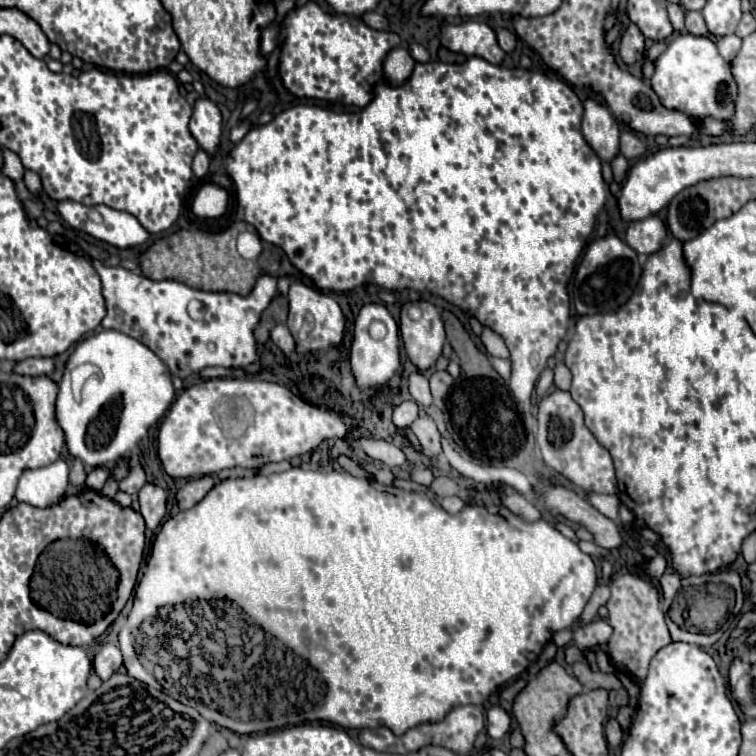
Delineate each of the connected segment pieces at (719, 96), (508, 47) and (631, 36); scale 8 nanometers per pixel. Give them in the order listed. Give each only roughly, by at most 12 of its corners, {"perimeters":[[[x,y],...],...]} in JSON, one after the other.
{"perimeters":[[[672,36],[650,82],[666,108],[730,118],[736,86],[706,36]],[[498,28],[498,44],[504,52],[516,48],[516,36]],[[630,24],[620,42],[624,64],[636,64],[644,54],[644,36]]]}

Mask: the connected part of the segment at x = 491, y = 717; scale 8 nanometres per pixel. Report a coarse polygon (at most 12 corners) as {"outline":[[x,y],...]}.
{"outline":[[492,706],[486,714],[488,734],[502,738],[510,732],[512,716]]}

